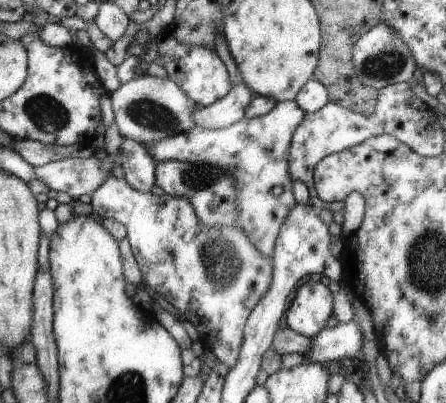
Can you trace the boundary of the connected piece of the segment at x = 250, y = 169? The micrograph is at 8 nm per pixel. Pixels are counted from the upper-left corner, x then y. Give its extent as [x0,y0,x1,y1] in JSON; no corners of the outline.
[142,100,304,256]

